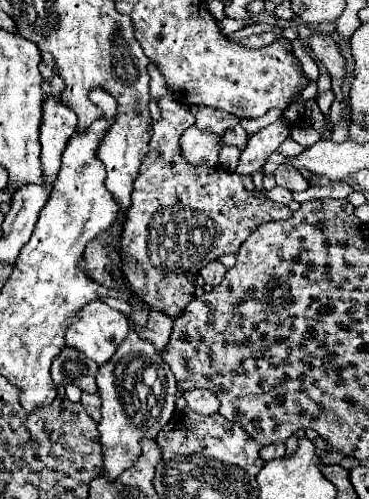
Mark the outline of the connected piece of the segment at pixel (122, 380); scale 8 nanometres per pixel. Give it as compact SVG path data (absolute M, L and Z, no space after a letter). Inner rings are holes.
M133 329L117 347L111 361L99 367L97 385L103 401L103 419L99 421L103 469L99 475L111 483L119 473L133 465L135 457L141 453L141 441L155 439L157 433L169 423L175 411L177 385L173 373L167 369L167 363L161 361L161 355L155 353L155 347L149 341L143 341ZM109 363L113 369L109 369ZM157 377L159 385L155 385Z

